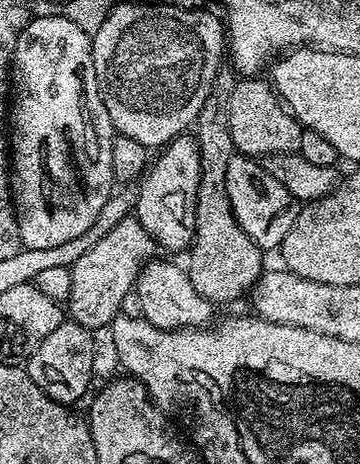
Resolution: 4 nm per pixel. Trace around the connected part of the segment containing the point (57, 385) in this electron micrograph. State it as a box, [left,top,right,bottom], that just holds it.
[26,318,96,406]

